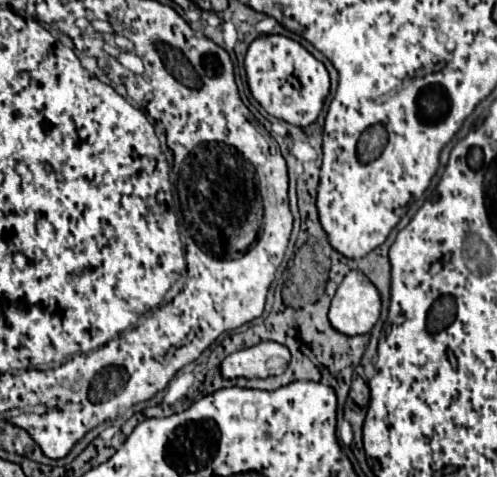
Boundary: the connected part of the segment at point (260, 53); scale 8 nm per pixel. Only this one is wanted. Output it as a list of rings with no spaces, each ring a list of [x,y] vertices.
[[[280,34],[260,36],[250,44],[244,64],[246,76],[250,76],[250,92],[268,114],[294,126],[308,126],[318,118],[330,90],[330,78],[324,64],[304,46]]]

